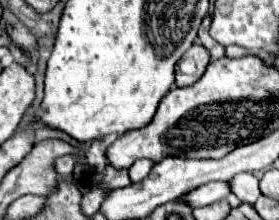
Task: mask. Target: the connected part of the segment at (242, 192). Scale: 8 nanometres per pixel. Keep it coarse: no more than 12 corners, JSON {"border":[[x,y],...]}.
{"border":[[251,172],[233,176],[229,188],[241,202],[261,196],[259,180]]}

